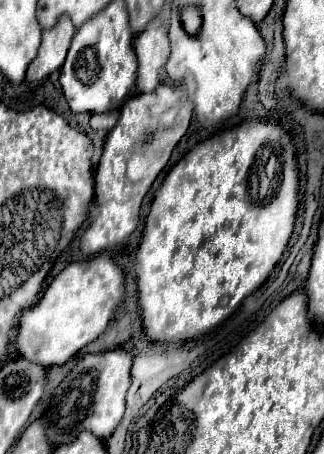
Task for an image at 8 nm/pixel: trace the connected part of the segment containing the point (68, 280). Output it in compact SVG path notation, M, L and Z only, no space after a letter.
M107 254L69 264L49 284L41 302L23 312L17 334L17 348L21 356L29 362L41 364L43 368L65 364L83 346L97 340L105 332L119 302L123 300L123 284L123 270Z

